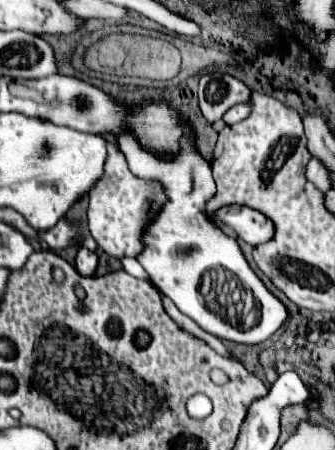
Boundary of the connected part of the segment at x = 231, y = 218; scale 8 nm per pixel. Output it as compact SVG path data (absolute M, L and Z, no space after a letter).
M225 206L215 214L215 218L235 228L237 238L253 246L269 242L275 234L275 224L259 210L247 206Z

